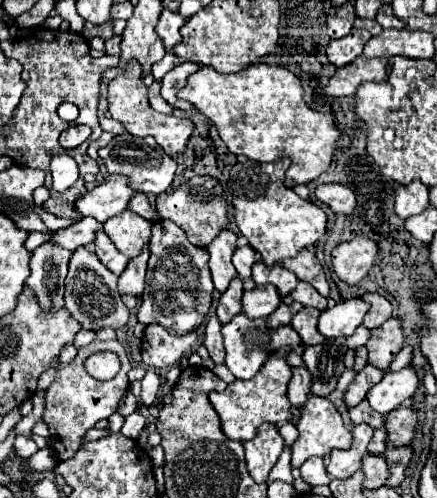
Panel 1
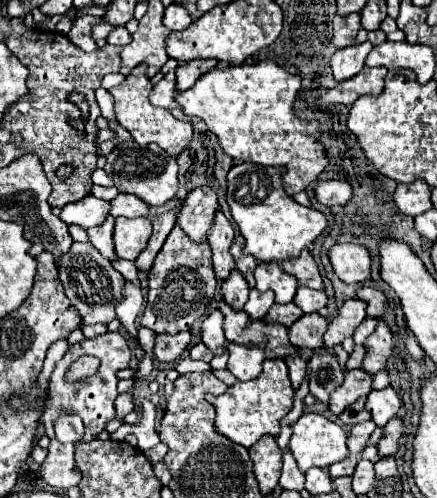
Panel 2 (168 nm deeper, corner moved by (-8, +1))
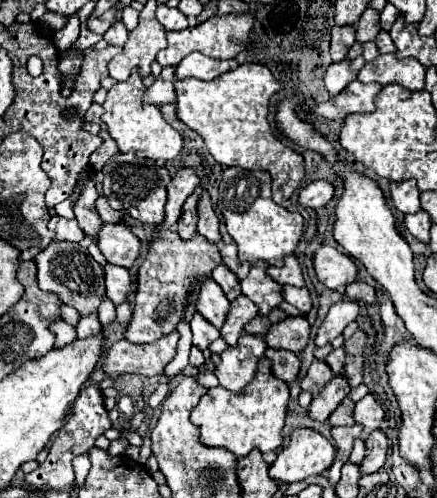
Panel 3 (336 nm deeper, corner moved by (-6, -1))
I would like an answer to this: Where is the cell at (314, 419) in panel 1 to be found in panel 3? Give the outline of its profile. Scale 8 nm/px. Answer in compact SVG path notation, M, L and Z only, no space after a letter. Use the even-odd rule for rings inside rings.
M298 428L290 436L290 444L284 446L274 464L270 476L278 482L298 482L314 474L322 474L336 458L336 446L312 428Z

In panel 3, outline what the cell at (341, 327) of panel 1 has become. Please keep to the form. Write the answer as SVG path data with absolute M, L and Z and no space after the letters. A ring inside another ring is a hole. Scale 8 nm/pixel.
M342 300L342 302L336 302L326 320L322 322L320 330L318 330L318 336L316 336L316 346L326 346L328 342L332 342L336 336L340 336L344 332L344 328L356 320L356 316L360 314L360 308L358 308L358 302L352 302L352 300Z

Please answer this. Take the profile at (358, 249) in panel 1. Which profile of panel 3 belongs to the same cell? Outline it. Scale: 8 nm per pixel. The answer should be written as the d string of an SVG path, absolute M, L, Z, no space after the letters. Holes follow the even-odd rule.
M320 246L314 254L314 268L318 280L330 290L340 290L350 282L356 282L358 268L348 254L342 254L336 248Z

